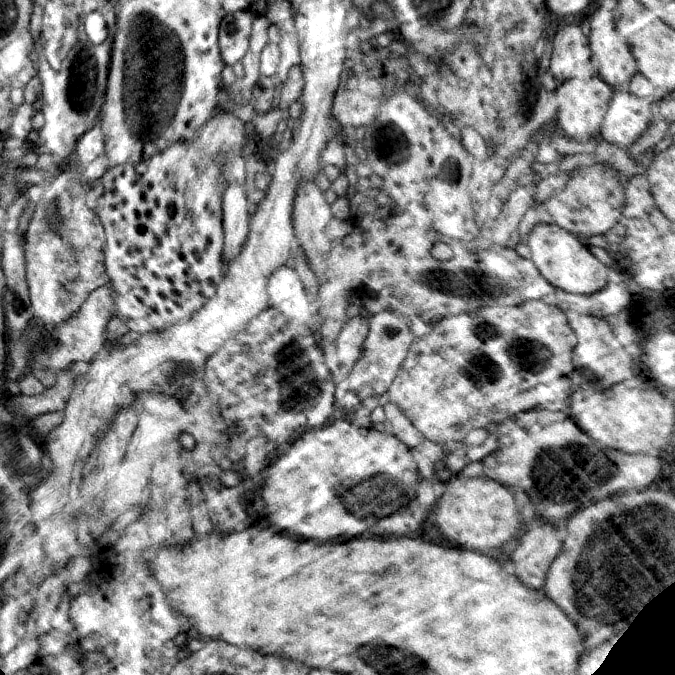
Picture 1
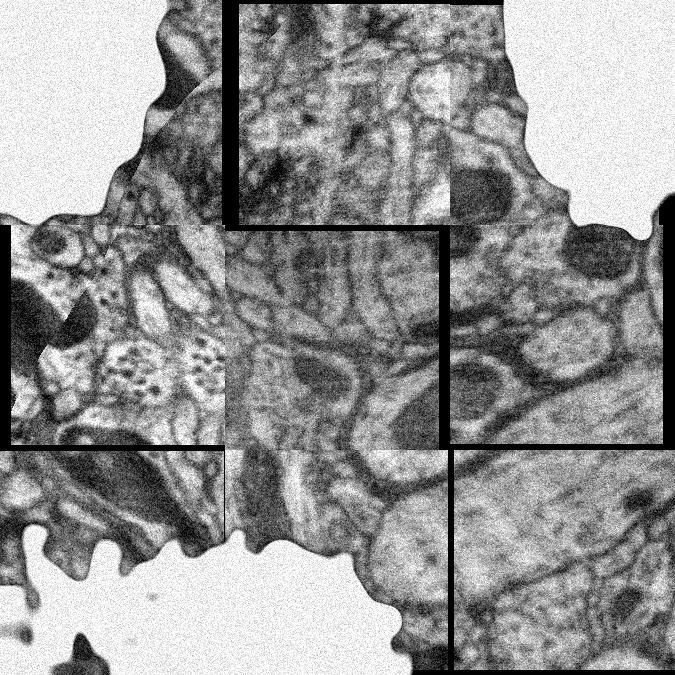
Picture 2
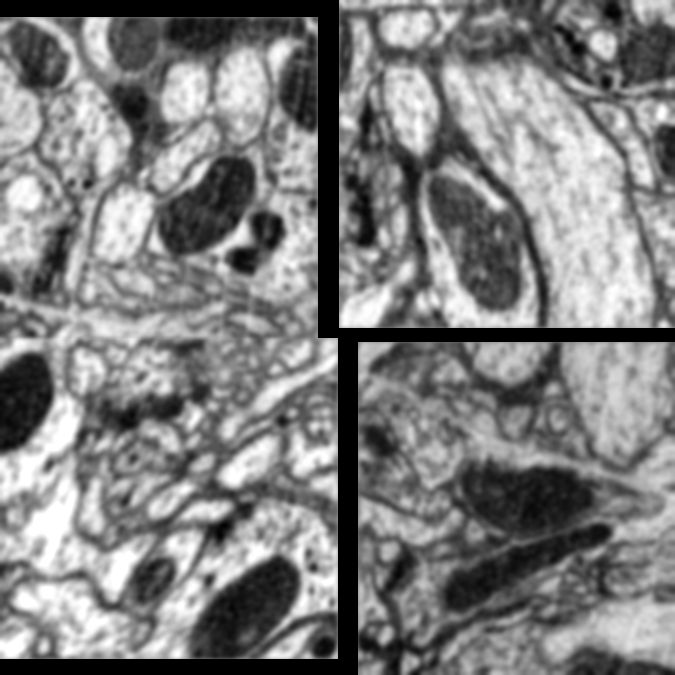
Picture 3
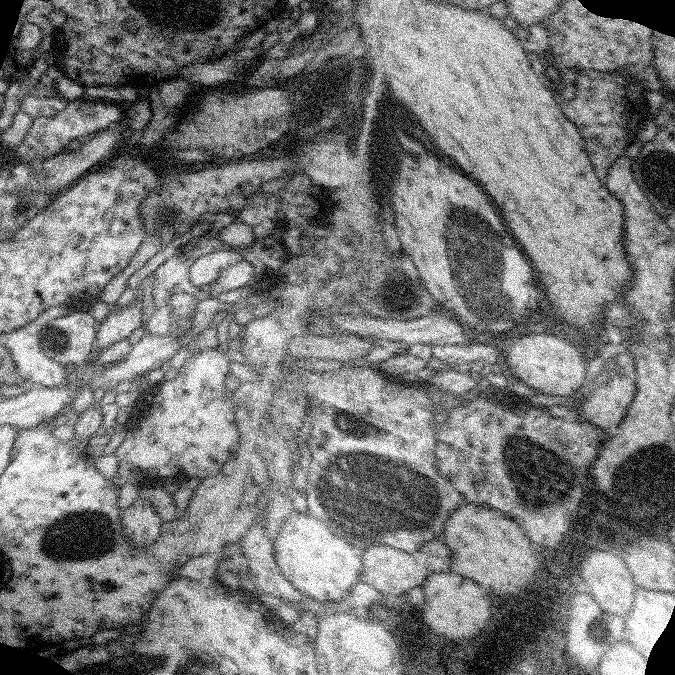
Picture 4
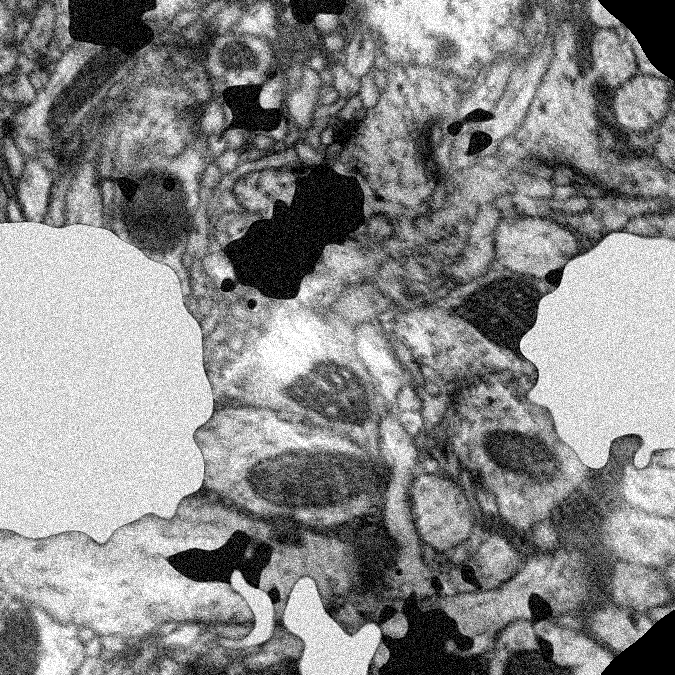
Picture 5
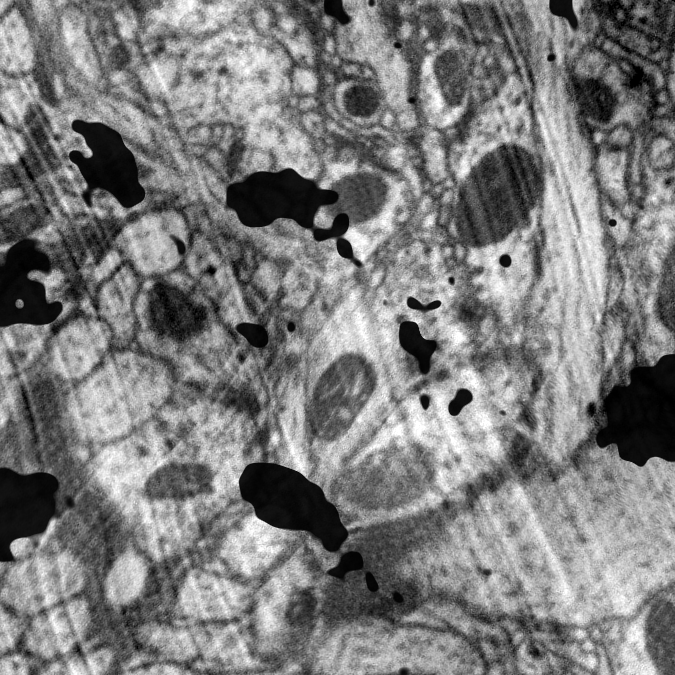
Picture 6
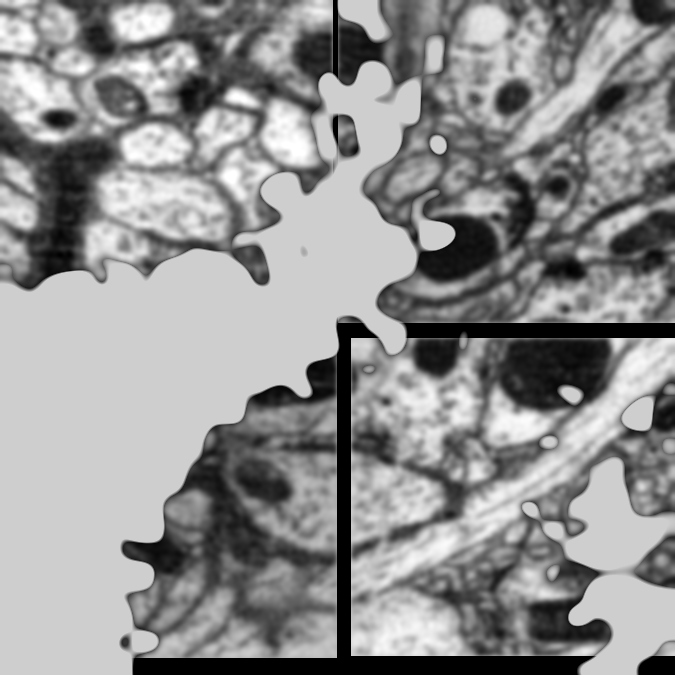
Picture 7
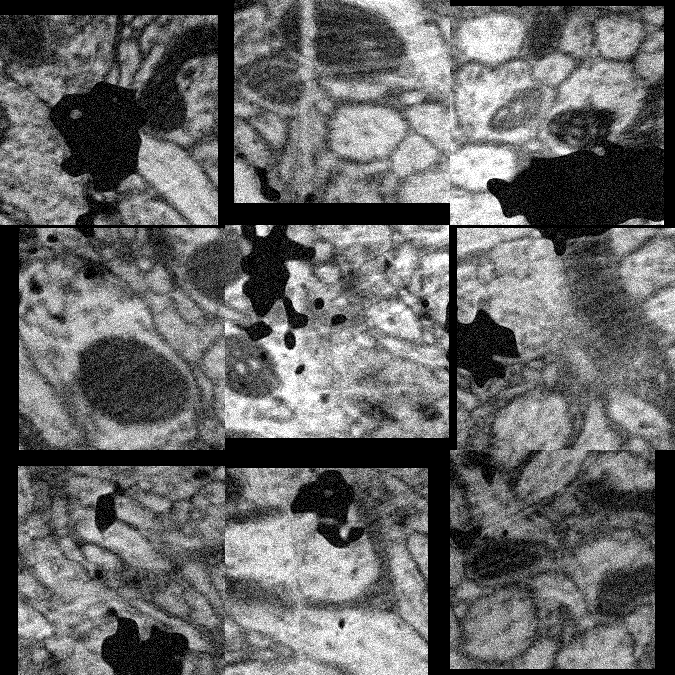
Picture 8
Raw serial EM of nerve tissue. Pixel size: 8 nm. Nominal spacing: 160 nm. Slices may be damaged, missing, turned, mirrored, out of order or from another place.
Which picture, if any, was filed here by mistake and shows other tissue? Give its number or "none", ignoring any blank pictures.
none

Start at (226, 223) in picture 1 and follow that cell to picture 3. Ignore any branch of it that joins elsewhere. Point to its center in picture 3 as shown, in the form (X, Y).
(247, 467)

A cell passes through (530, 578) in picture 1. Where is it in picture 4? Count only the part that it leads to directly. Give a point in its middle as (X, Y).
(609, 408)

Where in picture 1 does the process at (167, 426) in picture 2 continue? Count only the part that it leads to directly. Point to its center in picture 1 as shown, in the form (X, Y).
(64, 245)

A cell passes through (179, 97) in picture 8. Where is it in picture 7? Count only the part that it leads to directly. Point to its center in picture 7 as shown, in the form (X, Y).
(499, 62)

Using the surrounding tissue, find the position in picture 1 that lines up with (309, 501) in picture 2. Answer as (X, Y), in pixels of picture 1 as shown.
(172, 440)

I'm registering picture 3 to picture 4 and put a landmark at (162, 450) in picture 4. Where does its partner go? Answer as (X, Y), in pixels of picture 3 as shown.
(136, 375)

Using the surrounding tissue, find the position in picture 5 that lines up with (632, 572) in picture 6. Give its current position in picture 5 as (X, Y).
(46, 594)

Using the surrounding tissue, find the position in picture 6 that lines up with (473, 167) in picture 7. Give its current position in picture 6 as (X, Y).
(292, 142)

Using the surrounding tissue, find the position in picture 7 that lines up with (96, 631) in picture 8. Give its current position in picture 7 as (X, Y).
(572, 584)

